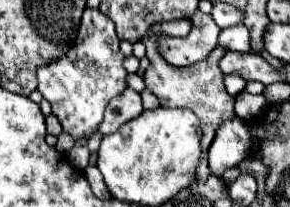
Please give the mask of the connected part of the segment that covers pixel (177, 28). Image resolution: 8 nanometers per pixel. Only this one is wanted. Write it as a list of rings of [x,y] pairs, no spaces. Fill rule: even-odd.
[[[176,19],[173,21],[163,21],[159,25],[155,25],[151,29],[151,35],[145,35],[141,41],[145,43],[147,47],[147,57],[151,57],[151,65],[149,69],[145,71],[145,85],[151,93],[155,93],[161,101],[163,107],[187,107],[191,109],[199,119],[201,119],[201,131],[203,131],[203,139],[201,139],[201,147],[203,151],[209,149],[217,129],[221,123],[225,121],[231,121],[235,119],[235,111],[233,111],[233,99],[227,99],[227,89],[223,85],[223,73],[219,69],[219,59],[223,57],[225,49],[219,45],[215,47],[207,59],[195,63],[195,65],[189,65],[189,67],[175,67],[175,65],[169,65],[161,53],[159,53],[159,35],[166,34],[169,36],[185,36],[189,34],[192,27],[192,23],[189,19]],[[167,91],[171,95],[175,95],[177,99],[167,99]]]

